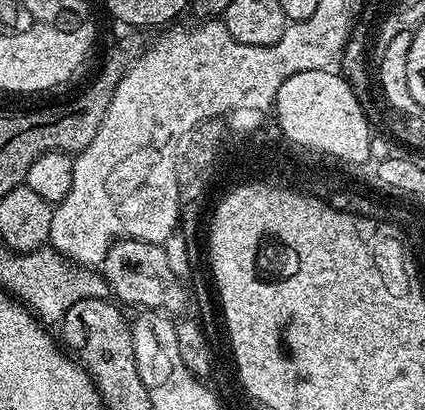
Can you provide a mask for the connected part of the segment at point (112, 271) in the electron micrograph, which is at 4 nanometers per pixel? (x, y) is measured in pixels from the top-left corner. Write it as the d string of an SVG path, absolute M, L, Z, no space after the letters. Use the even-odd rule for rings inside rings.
M120 237L108 246L100 272L106 278L111 294L123 306L142 305L138 307L146 311L165 311L170 315L185 307L186 289L182 286L181 279L174 274L170 257L164 250L162 245L131 237Z

